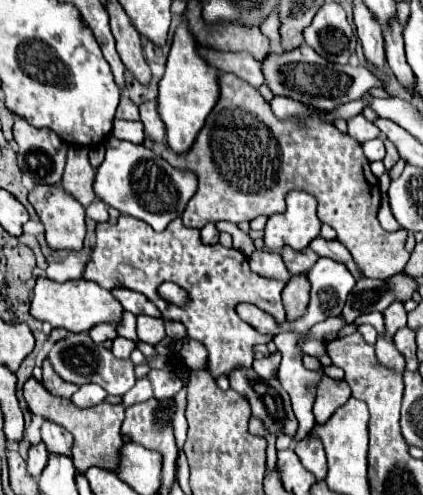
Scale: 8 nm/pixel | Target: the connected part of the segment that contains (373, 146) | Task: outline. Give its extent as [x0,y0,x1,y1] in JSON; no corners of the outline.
[363,137,385,161]

